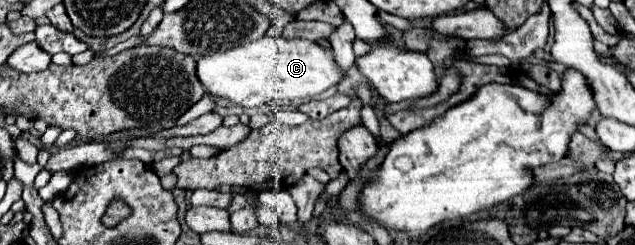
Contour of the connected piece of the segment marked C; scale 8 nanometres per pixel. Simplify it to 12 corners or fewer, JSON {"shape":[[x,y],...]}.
{"shape":[[269,35],[197,59],[207,93],[241,107],[313,99],[333,53]]}

